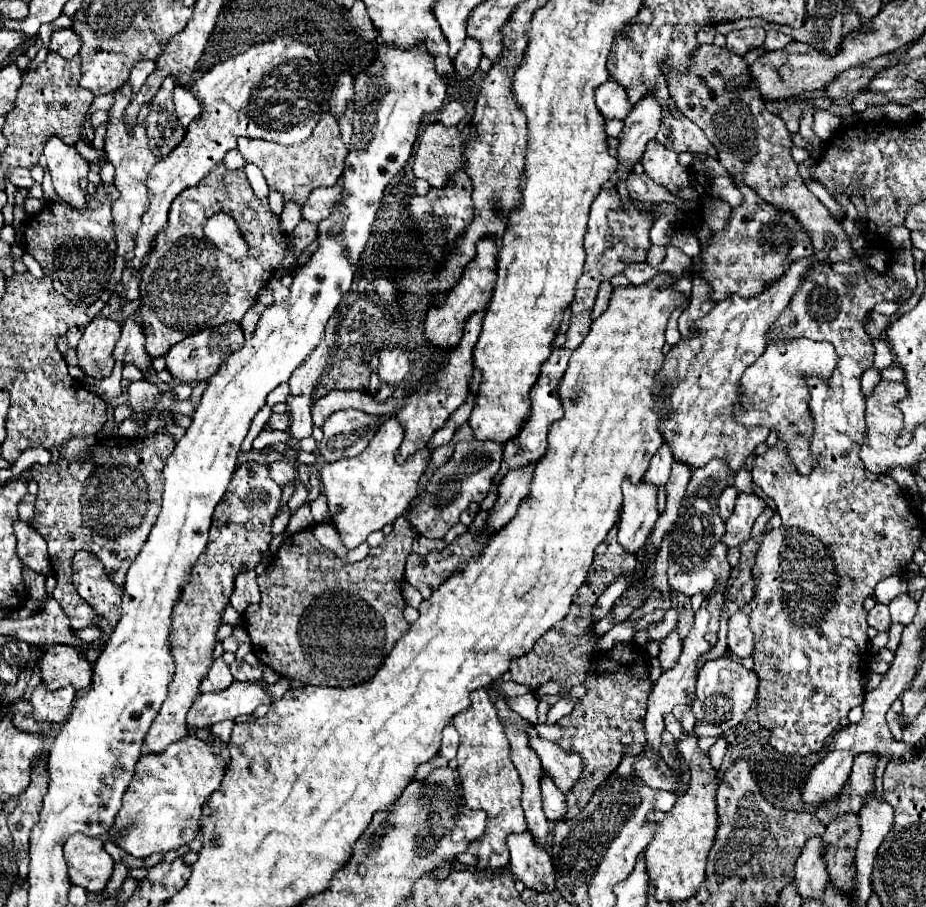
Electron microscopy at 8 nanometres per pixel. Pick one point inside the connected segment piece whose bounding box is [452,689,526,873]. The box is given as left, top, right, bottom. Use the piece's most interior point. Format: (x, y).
(489, 780)

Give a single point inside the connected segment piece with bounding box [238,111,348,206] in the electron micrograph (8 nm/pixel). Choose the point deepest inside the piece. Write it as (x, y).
(295, 171)

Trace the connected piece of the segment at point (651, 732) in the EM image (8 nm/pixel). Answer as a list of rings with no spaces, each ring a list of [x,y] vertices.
[[[702,605],[702,609],[696,613],[696,619],[694,619],[694,625],[688,633],[688,637],[684,639],[684,645],[682,645],[682,653],[680,653],[680,659],[676,661],[676,665],[666,671],[654,685],[650,697],[648,697],[648,713],[646,713],[646,737],[648,737],[648,743],[644,745],[644,751],[652,749],[658,753],[658,747],[660,747],[660,735],[664,731],[664,715],[672,711],[674,705],[678,703],[692,703],[696,699],[696,661],[702,653],[708,653],[710,651],[710,645],[708,641],[704,639],[706,631],[708,631],[708,621],[710,621],[710,615],[706,611],[706,605]]]

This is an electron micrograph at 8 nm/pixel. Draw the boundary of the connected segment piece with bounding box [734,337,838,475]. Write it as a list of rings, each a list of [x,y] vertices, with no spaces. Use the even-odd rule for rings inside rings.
[[[792,339],[792,341],[776,341],[766,347],[756,363],[752,363],[742,379],[740,379],[740,403],[734,405],[734,419],[744,427],[768,427],[778,433],[778,439],[786,443],[788,457],[796,463],[796,471],[800,475],[808,475],[808,471],[816,465],[816,459],[808,447],[808,439],[812,437],[812,417],[808,409],[808,375],[818,375],[828,379],[838,363],[838,353],[830,343],[818,343],[812,339]]]

